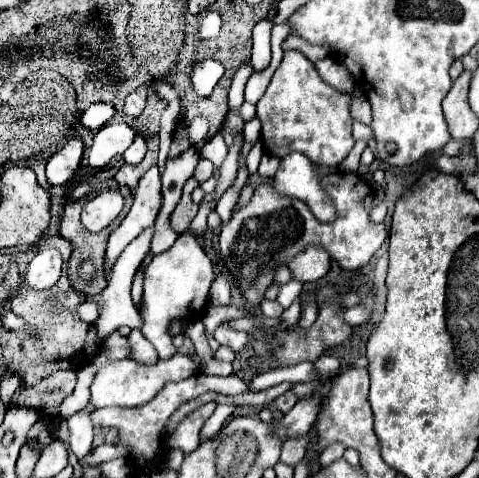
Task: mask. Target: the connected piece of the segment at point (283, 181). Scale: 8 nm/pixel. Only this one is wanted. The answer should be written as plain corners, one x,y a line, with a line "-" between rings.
291,153
281,159
281,165
273,177
273,185
279,195
305,201
319,221
329,223
335,219
335,209
331,207
329,195
325,195
323,187
319,185
319,173
325,175
329,171
335,169
321,169
311,165
303,153

